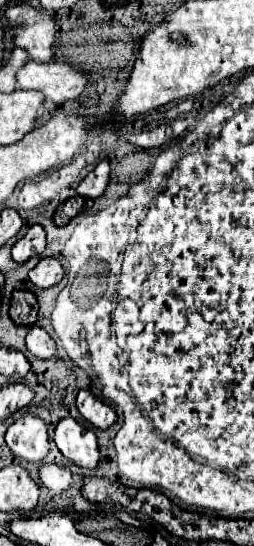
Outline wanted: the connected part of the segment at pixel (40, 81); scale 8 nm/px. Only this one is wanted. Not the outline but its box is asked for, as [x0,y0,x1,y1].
[16,60,88,104]

